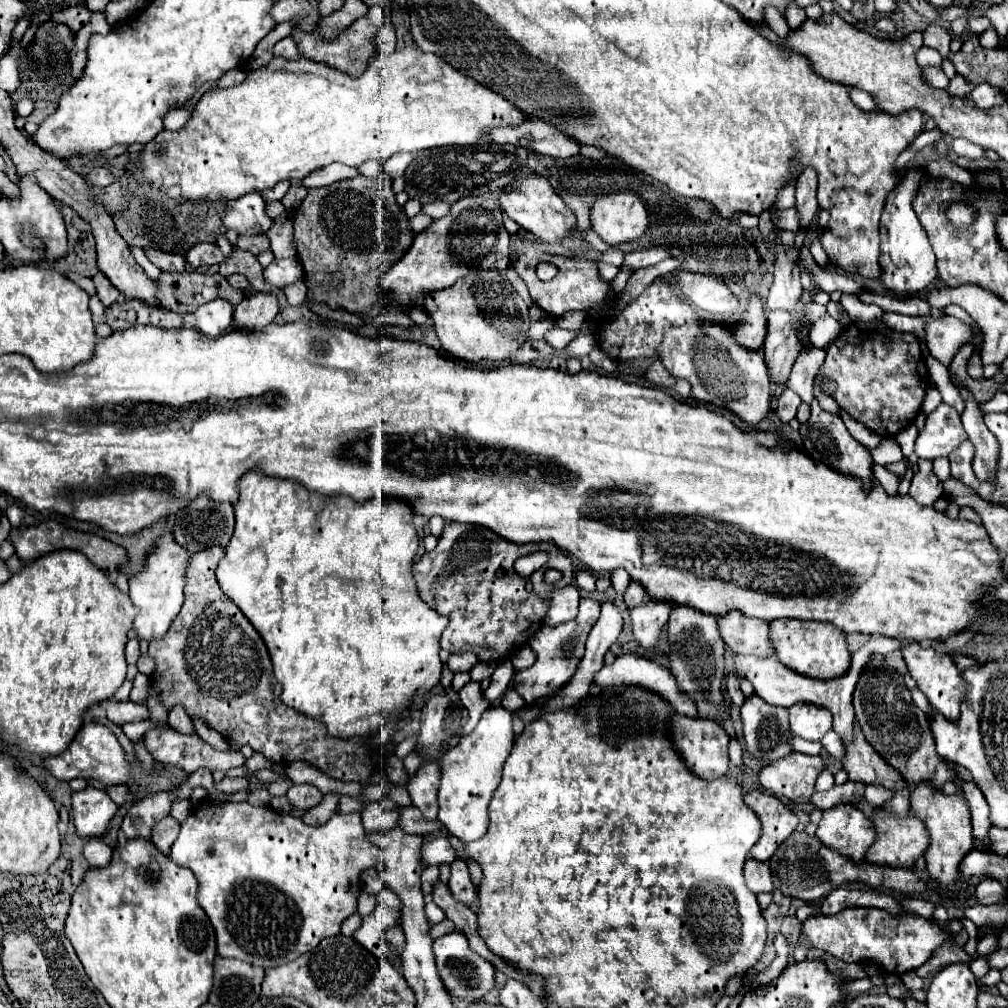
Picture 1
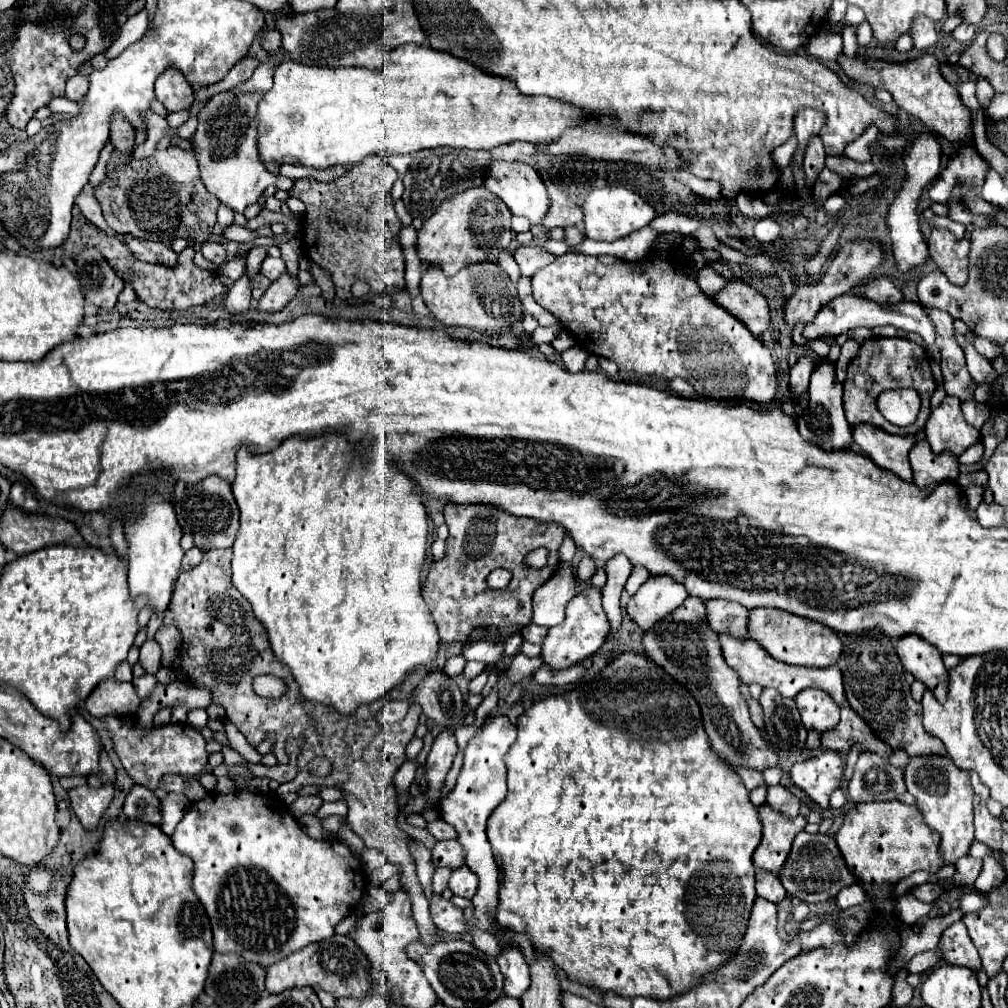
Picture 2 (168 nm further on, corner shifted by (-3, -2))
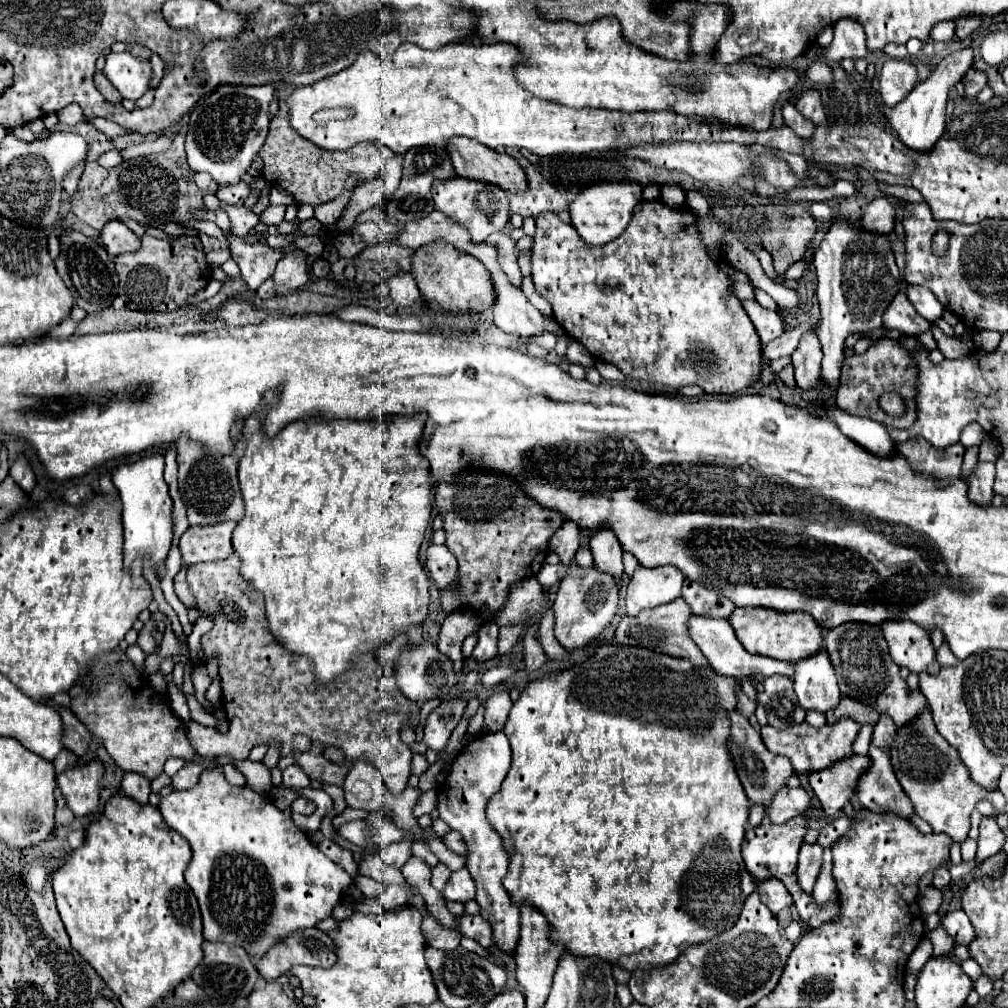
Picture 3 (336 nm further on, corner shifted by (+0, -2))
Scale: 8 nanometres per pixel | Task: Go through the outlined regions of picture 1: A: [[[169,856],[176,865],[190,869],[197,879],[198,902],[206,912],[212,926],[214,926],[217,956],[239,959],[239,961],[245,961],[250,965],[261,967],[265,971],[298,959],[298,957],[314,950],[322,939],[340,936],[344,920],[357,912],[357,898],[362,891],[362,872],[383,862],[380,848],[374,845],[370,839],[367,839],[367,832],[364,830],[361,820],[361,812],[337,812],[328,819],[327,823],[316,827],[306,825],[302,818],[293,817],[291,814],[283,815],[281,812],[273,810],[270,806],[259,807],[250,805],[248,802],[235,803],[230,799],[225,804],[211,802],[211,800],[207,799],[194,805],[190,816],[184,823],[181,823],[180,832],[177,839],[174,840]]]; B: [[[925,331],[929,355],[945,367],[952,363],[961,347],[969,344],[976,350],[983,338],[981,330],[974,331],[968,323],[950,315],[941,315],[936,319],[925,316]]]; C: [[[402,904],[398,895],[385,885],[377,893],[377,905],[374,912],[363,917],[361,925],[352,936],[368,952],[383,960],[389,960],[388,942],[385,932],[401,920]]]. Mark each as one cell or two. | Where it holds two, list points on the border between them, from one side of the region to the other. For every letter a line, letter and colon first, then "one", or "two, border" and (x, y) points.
A: one
B: one
C: one

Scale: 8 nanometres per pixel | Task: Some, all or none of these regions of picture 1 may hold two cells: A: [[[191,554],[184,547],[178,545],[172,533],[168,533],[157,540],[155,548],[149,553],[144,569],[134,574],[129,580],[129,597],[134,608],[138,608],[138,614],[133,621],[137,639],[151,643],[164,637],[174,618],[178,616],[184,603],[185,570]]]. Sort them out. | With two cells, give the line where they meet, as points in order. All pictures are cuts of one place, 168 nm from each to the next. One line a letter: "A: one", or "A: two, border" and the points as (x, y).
A: one

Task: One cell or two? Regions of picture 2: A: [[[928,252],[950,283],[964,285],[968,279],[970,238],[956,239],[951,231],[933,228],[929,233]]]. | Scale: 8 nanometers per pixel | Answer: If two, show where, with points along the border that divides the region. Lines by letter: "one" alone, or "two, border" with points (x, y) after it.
A: one

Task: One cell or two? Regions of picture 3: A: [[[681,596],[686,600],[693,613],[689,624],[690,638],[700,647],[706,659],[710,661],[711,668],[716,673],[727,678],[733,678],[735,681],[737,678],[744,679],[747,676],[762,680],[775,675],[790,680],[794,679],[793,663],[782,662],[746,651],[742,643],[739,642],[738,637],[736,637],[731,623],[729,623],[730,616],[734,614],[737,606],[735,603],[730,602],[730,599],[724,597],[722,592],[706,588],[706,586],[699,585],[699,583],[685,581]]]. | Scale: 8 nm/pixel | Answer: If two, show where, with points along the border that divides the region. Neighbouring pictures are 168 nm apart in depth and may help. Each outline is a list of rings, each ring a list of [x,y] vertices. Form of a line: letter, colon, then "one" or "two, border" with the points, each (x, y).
A: two, border (693, 615), (698, 614), (703, 617), (722, 618), (728, 621)

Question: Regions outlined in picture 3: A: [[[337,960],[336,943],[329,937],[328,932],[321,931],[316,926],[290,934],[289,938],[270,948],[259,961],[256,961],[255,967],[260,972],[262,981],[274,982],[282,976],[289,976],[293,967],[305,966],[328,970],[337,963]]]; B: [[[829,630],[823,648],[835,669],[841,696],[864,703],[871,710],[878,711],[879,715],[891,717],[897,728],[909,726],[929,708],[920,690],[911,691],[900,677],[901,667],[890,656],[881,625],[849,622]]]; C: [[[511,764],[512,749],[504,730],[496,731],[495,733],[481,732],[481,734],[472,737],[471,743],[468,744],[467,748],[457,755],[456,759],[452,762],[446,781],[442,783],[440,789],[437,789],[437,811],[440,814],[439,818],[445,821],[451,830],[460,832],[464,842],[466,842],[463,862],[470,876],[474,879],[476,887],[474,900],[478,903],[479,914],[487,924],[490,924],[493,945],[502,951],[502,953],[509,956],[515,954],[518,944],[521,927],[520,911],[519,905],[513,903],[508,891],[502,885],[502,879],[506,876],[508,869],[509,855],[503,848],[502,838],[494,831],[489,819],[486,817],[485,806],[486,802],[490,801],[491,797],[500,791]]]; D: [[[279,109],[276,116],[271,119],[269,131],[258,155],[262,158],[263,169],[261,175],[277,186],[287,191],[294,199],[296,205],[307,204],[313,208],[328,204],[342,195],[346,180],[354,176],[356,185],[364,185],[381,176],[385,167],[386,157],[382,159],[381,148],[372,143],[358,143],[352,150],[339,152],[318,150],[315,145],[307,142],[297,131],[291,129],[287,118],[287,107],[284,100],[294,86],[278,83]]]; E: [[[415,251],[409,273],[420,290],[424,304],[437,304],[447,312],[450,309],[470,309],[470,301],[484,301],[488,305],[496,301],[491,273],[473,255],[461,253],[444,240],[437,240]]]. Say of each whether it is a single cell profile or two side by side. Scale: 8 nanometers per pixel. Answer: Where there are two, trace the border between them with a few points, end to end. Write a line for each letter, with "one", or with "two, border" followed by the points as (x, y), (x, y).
A: one
B: one
C: one
D: one
E: one

